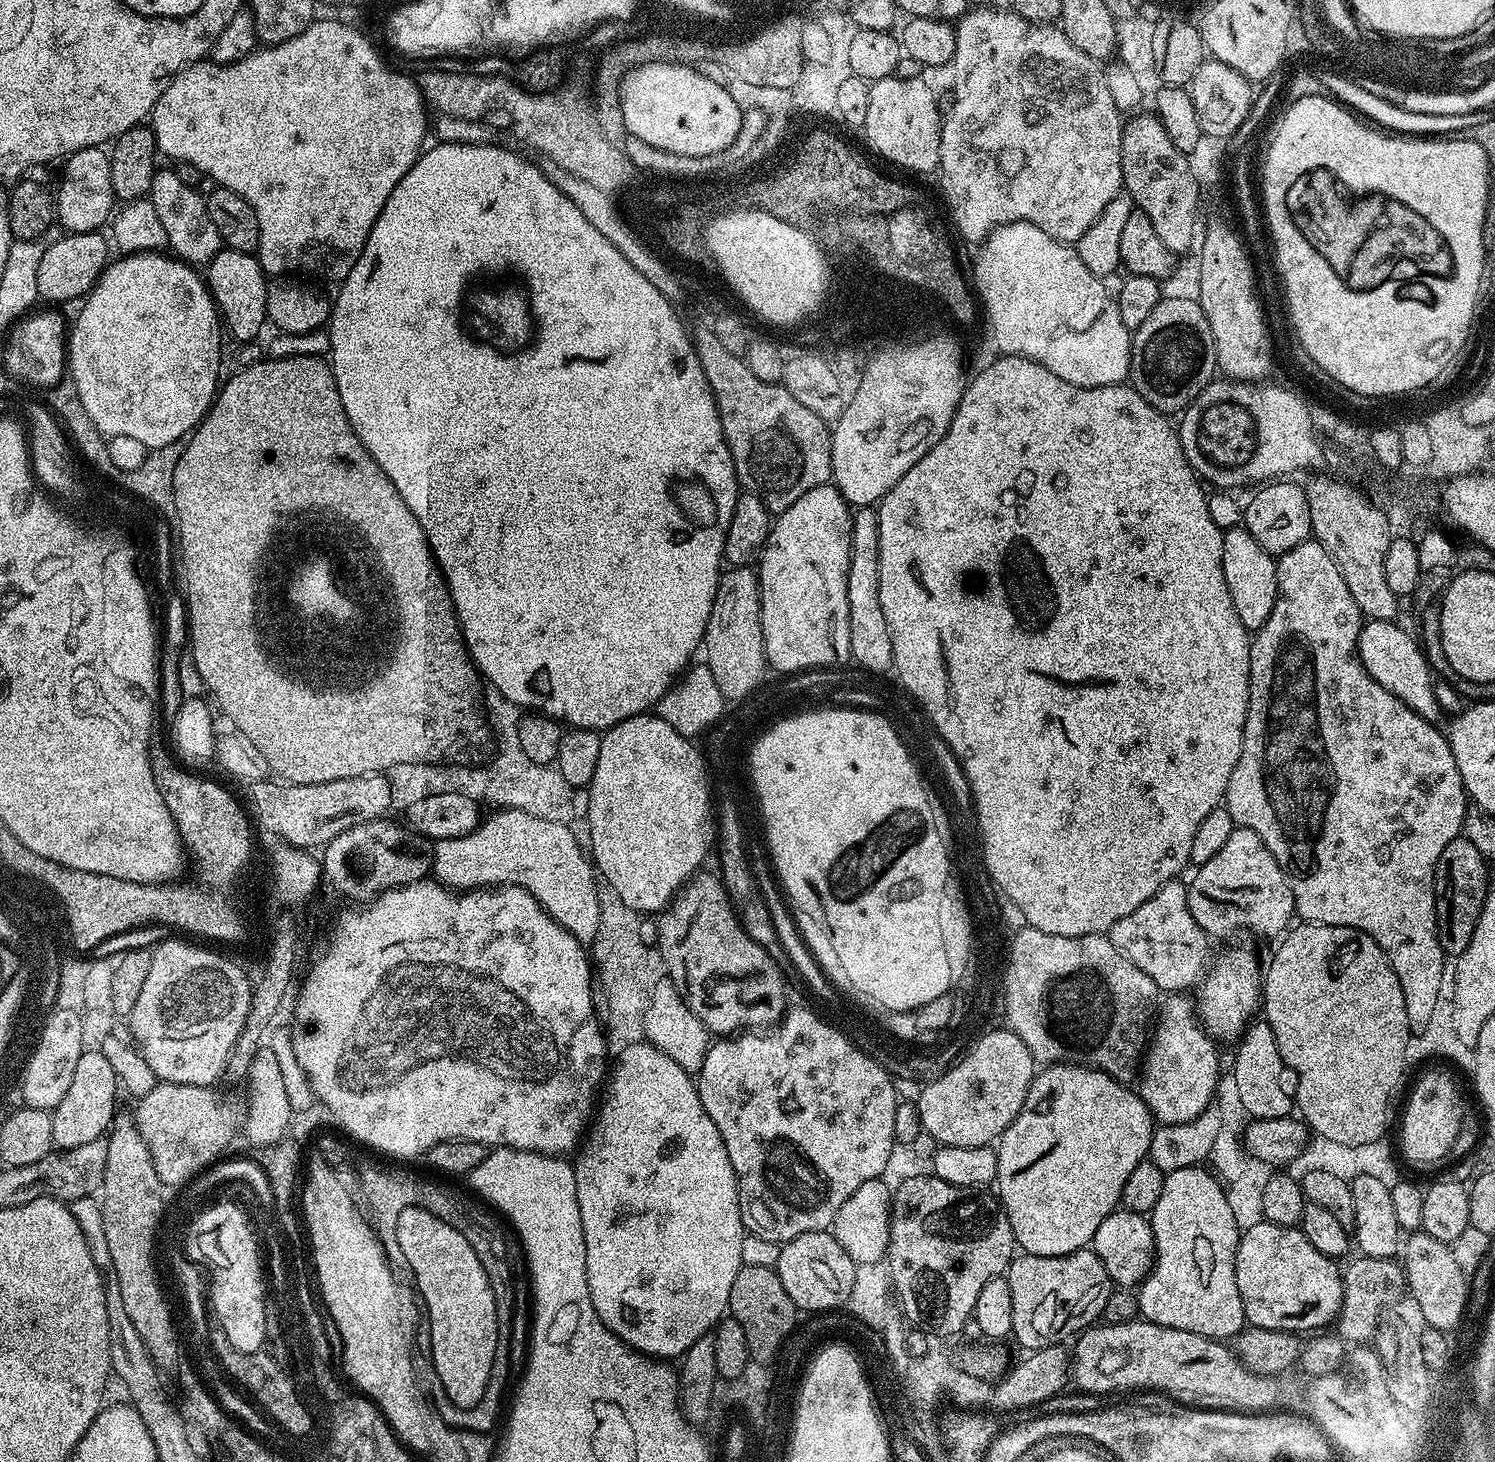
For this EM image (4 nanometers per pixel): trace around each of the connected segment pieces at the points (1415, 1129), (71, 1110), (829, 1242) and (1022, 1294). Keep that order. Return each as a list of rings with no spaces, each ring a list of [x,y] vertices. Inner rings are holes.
[[[1440,1072],[1426,1073],[1425,1076],[1422,1077],[1421,1080],[1418,1081],[1417,1084],[1413,1086],[1412,1093],[1410,1092],[1411,1092],[1411,1088],[1410,1091],[1407,1093],[1407,1096],[1409,1095],[1408,1101],[1406,1101],[1407,1100],[1407,1096],[1406,1096],[1406,1099],[1403,1101],[1402,1104],[1402,1116],[1404,1112],[1404,1121],[1402,1121],[1400,1124],[1400,1148],[1398,1144],[1399,1155],[1403,1157],[1403,1159],[1405,1156],[1405,1158],[1408,1159],[1409,1162],[1412,1164],[1436,1164],[1439,1162],[1440,1159],[1443,1158],[1444,1155],[1447,1154],[1448,1151],[1451,1150],[1452,1147],[1455,1146],[1456,1139],[1458,1139],[1460,1136],[1460,1127],[1462,1127],[1464,1124],[1464,1104],[1462,1101],[1460,1101],[1460,1092],[1458,1089],[1456,1089],[1455,1082],[1452,1081],[1450,1077],[1443,1076],[1443,1074]]]
[[[85,1050],[74,1066],[74,1078],[70,1078],[70,1090],[62,1097],[62,1102],[51,1109],[54,1122],[54,1145],[57,1149],[86,1146],[86,1142],[101,1139],[111,1129],[112,1118],[118,1111],[116,1105],[118,1081],[109,1059],[99,1050]]]
[[[831,1231],[807,1232],[798,1238],[788,1240],[780,1245],[776,1273],[782,1278],[782,1286],[786,1294],[795,1302],[797,1309],[804,1314],[823,1314],[845,1307],[854,1287],[857,1265],[838,1246]]]
[[[1091,1250],[1071,1252],[1065,1256],[1029,1256],[1020,1254],[1008,1265],[1006,1279],[1010,1286],[1010,1299],[1014,1302],[1012,1336],[1024,1350],[1045,1348],[1075,1337],[1086,1328],[1093,1327],[1103,1317],[1106,1298],[1114,1285],[1106,1274],[1106,1266]]]

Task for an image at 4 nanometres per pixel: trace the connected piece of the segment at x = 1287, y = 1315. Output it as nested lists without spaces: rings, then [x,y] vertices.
[[[1261,1222],[1243,1229],[1240,1245],[1236,1251],[1236,1281],[1238,1282],[1238,1294],[1242,1294],[1245,1321],[1253,1328],[1297,1334],[1327,1329],[1324,1327],[1327,1324],[1329,1327],[1340,1315],[1344,1297],[1344,1277],[1341,1269],[1339,1267],[1336,1269],[1336,1264],[1337,1261],[1333,1257],[1314,1250],[1314,1246],[1306,1242],[1299,1227],[1284,1227]]]

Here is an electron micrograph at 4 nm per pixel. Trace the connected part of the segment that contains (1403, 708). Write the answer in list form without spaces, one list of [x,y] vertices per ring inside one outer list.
[[[1309,538],[1303,540],[1298,546],[1294,546],[1294,550],[1282,553],[1276,561],[1276,573],[1278,574],[1278,594],[1274,602],[1274,610],[1270,610],[1270,618],[1266,618],[1266,622],[1255,629],[1254,635],[1251,637],[1250,643],[1250,682],[1248,683],[1248,713],[1246,714],[1246,726],[1244,727],[1244,737],[1242,738],[1242,754],[1238,758],[1238,766],[1234,770],[1234,774],[1230,774],[1230,782],[1226,786],[1226,794],[1224,795],[1223,807],[1228,809],[1233,825],[1237,828],[1249,828],[1254,830],[1254,834],[1258,834],[1258,838],[1262,838],[1262,842],[1266,842],[1266,850],[1270,850],[1270,854],[1274,854],[1274,858],[1278,862],[1278,866],[1284,873],[1287,874],[1292,886],[1294,894],[1294,906],[1296,907],[1295,915],[1301,921],[1309,924],[1325,924],[1326,926],[1346,926],[1354,928],[1357,932],[1364,932],[1370,938],[1374,938],[1374,942],[1378,942],[1378,946],[1386,954],[1388,964],[1394,970],[1394,974],[1398,974],[1398,982],[1402,986],[1402,994],[1404,995],[1404,1009],[1408,1015],[1408,1031],[1409,1033],[1419,1033],[1425,1030],[1430,1023],[1430,1018],[1434,1015],[1435,1008],[1440,1004],[1442,992],[1440,987],[1444,984],[1444,963],[1446,957],[1442,946],[1438,942],[1438,930],[1436,929],[1436,867],[1438,866],[1438,857],[1442,855],[1442,850],[1446,850],[1446,846],[1450,846],[1450,842],[1454,842],[1454,838],[1461,835],[1464,831],[1464,818],[1470,811],[1470,801],[1468,793],[1464,791],[1464,783],[1462,782],[1462,774],[1458,770],[1458,762],[1454,762],[1454,754],[1448,745],[1448,737],[1443,731],[1436,729],[1437,725],[1431,720],[1422,718],[1414,710],[1410,710],[1410,706],[1406,706],[1406,702],[1402,702],[1398,698],[1394,698],[1394,694],[1390,694],[1390,690],[1382,690],[1382,686],[1378,686],[1378,682],[1374,682],[1374,678],[1370,678],[1368,671],[1362,666],[1360,657],[1356,655],[1356,643],[1360,637],[1362,627],[1362,617],[1358,610],[1358,602],[1354,602],[1354,598],[1350,595],[1350,590],[1346,590],[1346,582],[1342,578],[1342,574],[1338,570],[1338,566],[1334,562],[1334,558],[1317,542],[1315,539]]]

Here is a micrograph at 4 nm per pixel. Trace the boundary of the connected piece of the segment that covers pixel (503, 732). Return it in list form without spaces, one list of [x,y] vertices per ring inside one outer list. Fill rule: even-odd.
[[[489,687],[482,696],[482,708],[486,713],[486,723],[490,729],[491,735],[496,740],[496,748],[500,753],[493,758],[489,764],[482,764],[478,768],[469,766],[467,770],[458,770],[458,768],[432,768],[430,772],[430,782],[422,780],[422,786],[414,786],[414,798],[424,796],[424,793],[440,792],[440,790],[458,790],[465,792],[468,796],[485,798],[486,805],[501,808],[521,808],[535,816],[541,816],[547,820],[559,820],[562,824],[569,826],[583,825],[588,819],[588,793],[585,789],[570,786],[566,778],[554,766],[547,764],[535,764],[530,762],[525,756],[520,754],[520,743],[516,733],[516,723],[519,722],[522,715],[521,709],[516,704],[510,702],[508,698],[500,693],[497,688]]]

